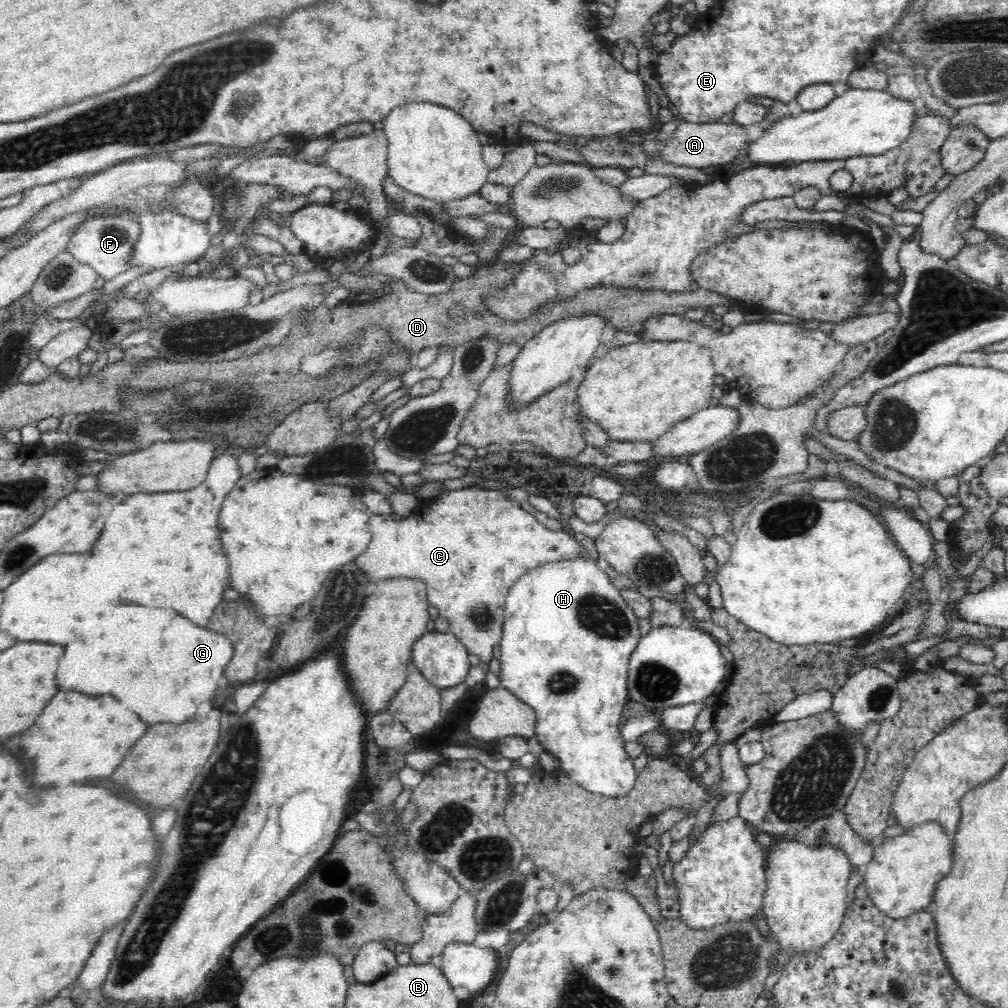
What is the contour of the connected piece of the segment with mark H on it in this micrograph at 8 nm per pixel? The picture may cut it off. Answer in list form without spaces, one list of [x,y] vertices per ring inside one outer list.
[[[572,557],[568,560],[549,562],[546,565],[535,566],[534,569],[528,570],[526,574],[512,586],[506,600],[506,606],[503,614],[503,633],[500,639],[500,686],[508,689],[515,694],[522,702],[529,704],[536,713],[538,721],[536,724],[536,738],[544,751],[552,754],[560,762],[559,768],[562,769],[572,780],[588,789],[597,796],[602,797],[623,797],[634,788],[634,781],[638,772],[634,767],[633,758],[626,752],[624,747],[625,740],[621,734],[621,712],[630,700],[627,687],[628,665],[631,660],[632,651],[639,644],[641,639],[640,630],[638,629],[639,617],[628,606],[628,603],[620,595],[621,589],[618,588],[612,579],[604,572],[604,564],[596,564],[594,557]]]

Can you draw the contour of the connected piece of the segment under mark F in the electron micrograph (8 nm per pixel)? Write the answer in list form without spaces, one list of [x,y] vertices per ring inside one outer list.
[[[130,216],[92,217],[75,230],[65,251],[70,252],[70,255],[79,262],[90,265],[100,277],[108,281],[130,268],[131,250],[139,240],[140,233],[139,221],[130,220]]]

